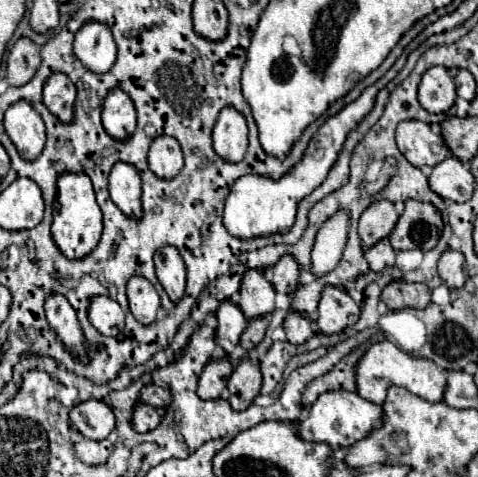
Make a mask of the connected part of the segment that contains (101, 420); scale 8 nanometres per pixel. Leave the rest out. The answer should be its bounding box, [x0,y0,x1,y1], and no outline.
[71,401,115,441]

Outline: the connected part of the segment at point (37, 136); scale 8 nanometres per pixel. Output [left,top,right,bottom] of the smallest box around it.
[5,101,45,161]

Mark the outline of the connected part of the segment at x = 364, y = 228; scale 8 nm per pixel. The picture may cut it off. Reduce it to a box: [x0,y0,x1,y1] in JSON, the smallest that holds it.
[359,199,399,249]

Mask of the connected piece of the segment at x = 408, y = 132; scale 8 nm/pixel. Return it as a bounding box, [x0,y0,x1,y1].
[397,121,449,167]

